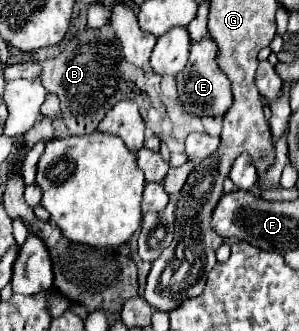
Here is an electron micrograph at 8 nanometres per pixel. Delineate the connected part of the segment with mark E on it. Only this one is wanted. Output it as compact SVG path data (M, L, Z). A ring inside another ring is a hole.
M204 38L190 48L190 58L186 68L176 76L180 102L186 112L196 116L212 116L222 118L224 112L232 106L232 92L226 74L220 64L216 64L216 42L212 38Z

